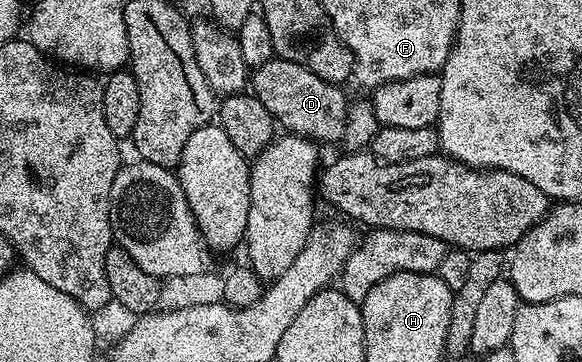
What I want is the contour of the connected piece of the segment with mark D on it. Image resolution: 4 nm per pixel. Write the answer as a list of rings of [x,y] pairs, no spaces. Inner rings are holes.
[[[278,56],[253,68],[250,73],[252,96],[262,103],[262,107],[266,107],[266,111],[270,111],[277,126],[289,134],[317,143],[339,142],[343,138],[350,104],[349,98],[344,98],[344,91],[341,86],[326,83],[326,79],[318,79],[314,71]]]

